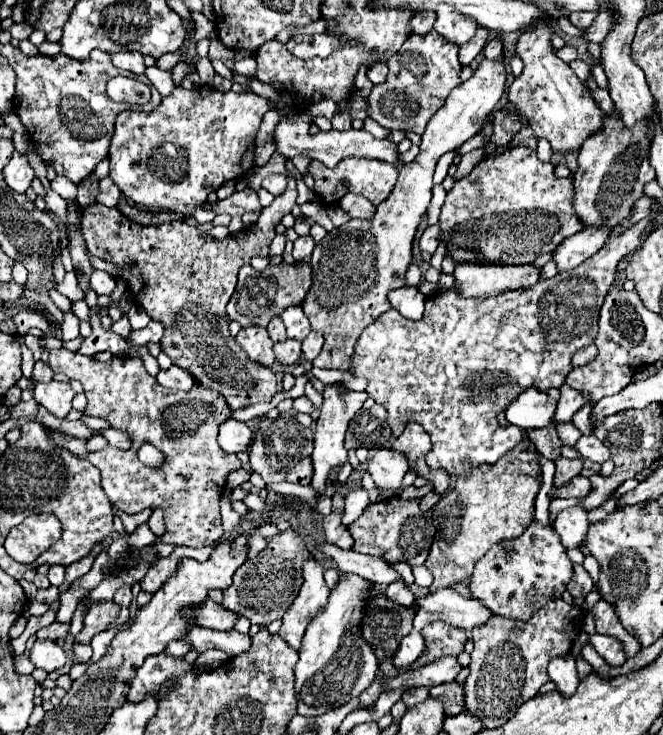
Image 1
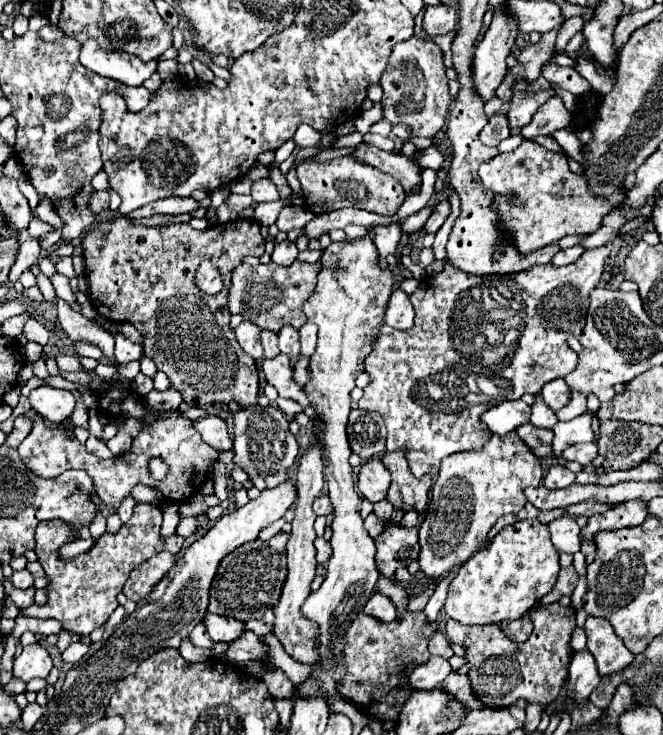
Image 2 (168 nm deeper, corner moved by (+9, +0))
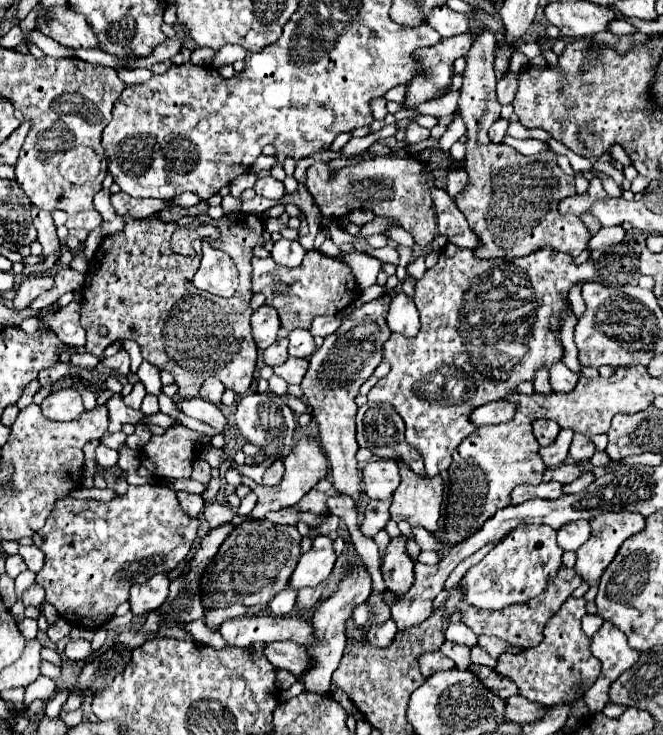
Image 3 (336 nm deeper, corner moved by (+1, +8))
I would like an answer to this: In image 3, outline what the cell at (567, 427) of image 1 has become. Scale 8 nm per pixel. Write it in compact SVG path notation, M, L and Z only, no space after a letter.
M537 371L537 379L533 381L533 387L535 387L535 393L541 393L541 395L553 393L549 385L549 371Z

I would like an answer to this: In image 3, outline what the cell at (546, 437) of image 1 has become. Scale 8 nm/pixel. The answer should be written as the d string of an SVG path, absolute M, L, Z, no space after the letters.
M537 419L537 421L533 421L533 433L535 433L535 437L537 437L541 447L549 447L553 443L553 439L557 437L559 429L561 427L557 423L553 423L551 419Z

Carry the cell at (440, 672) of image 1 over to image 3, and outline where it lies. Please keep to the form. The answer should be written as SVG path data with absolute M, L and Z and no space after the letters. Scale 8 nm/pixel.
M441 651L419 655L419 665L421 665L421 673L423 673L425 679L431 677L433 673L437 673L437 671L449 671L449 669L455 667L453 659L445 657Z

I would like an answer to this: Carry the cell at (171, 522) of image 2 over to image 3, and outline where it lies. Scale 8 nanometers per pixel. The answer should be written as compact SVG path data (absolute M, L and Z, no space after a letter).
M179 491L177 493L177 499L179 499L179 505L181 505L181 511L183 513L193 515L193 517L201 517L201 513L205 509L205 503L203 503L201 495L193 495L193 493Z

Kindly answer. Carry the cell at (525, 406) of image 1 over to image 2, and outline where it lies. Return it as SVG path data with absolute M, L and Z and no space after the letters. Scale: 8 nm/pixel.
M517 399L499 403L497 407L485 411L481 415L481 423L485 423L489 431L495 435L507 435L515 431L519 425L529 423L529 417L531 417L531 407L521 399Z

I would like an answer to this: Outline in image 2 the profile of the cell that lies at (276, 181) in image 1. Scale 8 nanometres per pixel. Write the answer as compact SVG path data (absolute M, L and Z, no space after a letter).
M261 179L261 181L253 183L251 197L257 203L261 203L261 201L277 201L279 199L279 191L277 191L277 187L275 187L275 183L271 179Z

